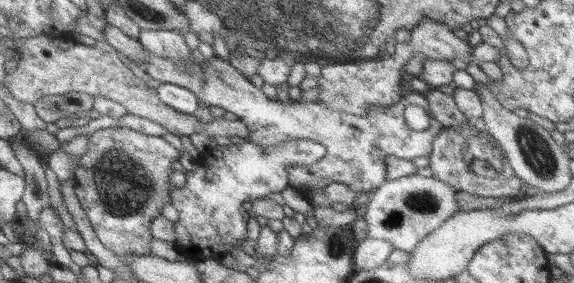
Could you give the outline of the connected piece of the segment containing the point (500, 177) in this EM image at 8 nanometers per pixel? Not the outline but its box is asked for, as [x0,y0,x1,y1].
[428,121,523,198]

